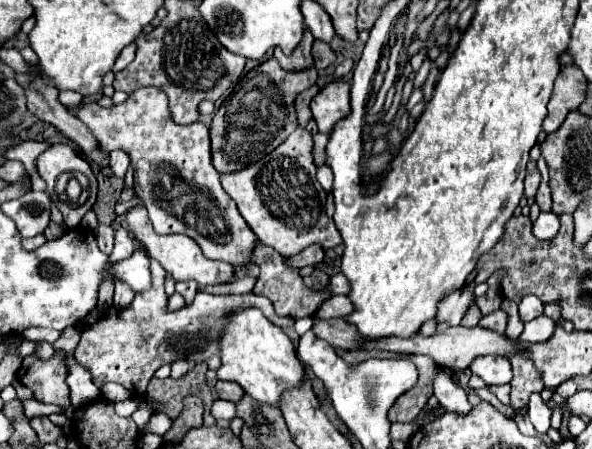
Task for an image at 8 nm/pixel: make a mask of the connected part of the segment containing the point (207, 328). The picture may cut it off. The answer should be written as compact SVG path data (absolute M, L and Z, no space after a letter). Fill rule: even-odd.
M150 258L150 276L152 276L152 288L148 292L136 294L128 308L110 306L100 320L96 320L92 326L88 326L82 332L82 340L74 350L74 358L80 366L90 370L92 382L96 386L102 386L106 382L118 382L124 388L128 388L134 398L144 396L150 378L162 366L158 360L162 356L160 354L162 346L150 346L148 340L142 342L142 338L180 338L180 354L178 354L180 358L184 356L184 360L192 364L206 362L214 354L220 354L224 320L232 312L238 312L240 308L266 308L266 316L272 324L280 328L294 326L294 318L280 318L270 308L270 302L264 296L256 296L256 294L212 296L206 292L198 292L192 304L176 312L170 312L168 296L164 292L164 270L154 258Z

